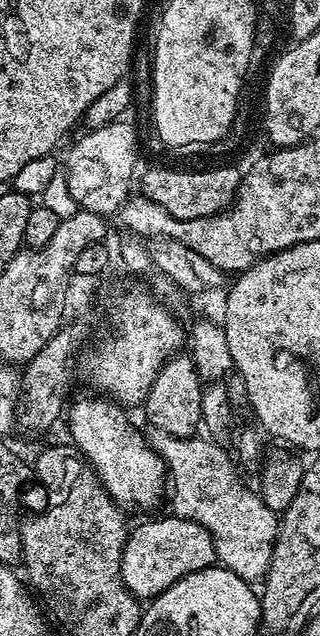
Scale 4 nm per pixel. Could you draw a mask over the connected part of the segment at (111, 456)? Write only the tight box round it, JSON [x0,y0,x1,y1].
[69,394,168,510]

